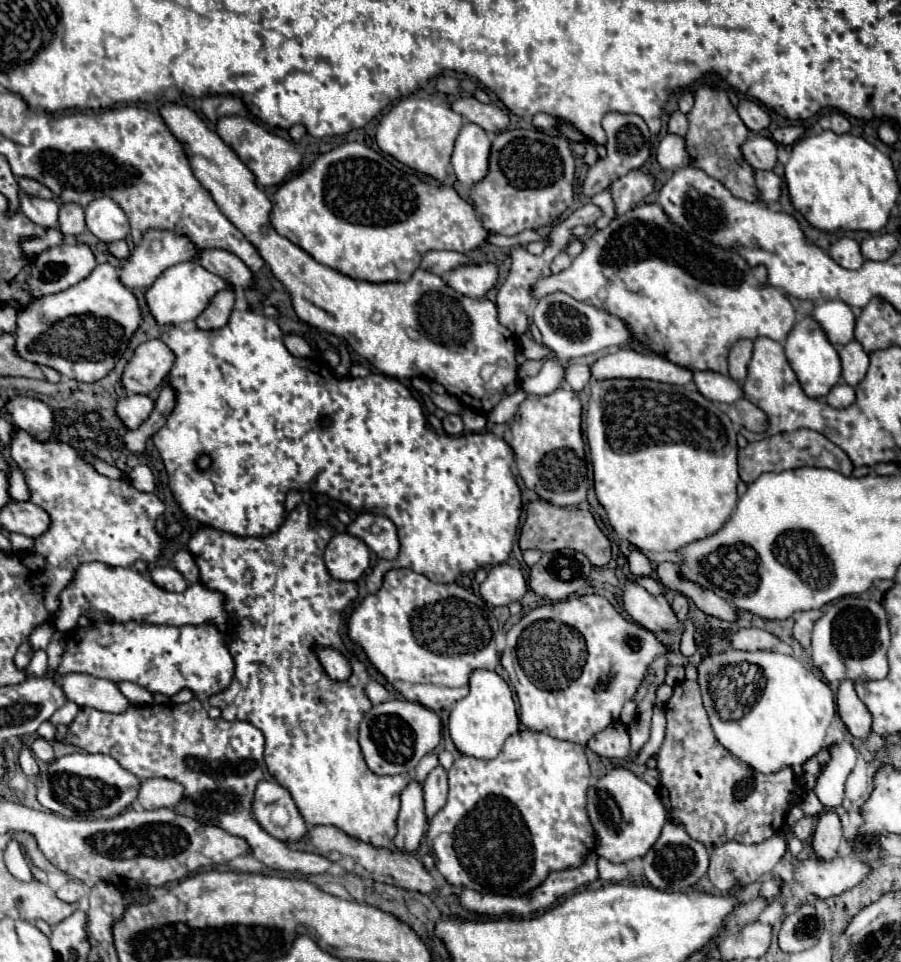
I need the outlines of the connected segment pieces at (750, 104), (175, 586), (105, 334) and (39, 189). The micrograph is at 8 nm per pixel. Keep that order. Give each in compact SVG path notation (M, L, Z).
M739 100L737 104L737 112L739 112L739 118L743 120L743 124L753 130L753 132L759 132L759 130L765 130L769 126L769 116L767 112L753 100Z
M157 566L151 570L151 580L167 592L183 592L187 588L185 578L171 566Z
M99 264L83 282L19 310L17 352L35 364L55 364L59 374L77 382L97 382L115 368L141 322L139 300L119 280L119 270L113 264Z
M17 178L17 182L19 182L19 188L21 188L25 194L29 194L29 196L53 198L53 192L51 192L47 186L43 186L41 182L33 180L33 178Z

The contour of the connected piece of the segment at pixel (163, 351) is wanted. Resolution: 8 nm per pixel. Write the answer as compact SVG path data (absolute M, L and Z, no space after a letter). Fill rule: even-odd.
M163 340L143 342L123 372L123 386L129 394L149 394L159 388L173 368L175 354Z

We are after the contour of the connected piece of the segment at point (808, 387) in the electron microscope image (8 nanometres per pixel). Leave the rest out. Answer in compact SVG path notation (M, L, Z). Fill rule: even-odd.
M811 316L803 318L793 326L785 342L785 354L793 372L797 374L797 380L803 392L809 398L827 396L827 392L841 380L841 362L839 362L837 350L831 346L831 342L827 342L827 336L823 334L823 330L819 330L819 324Z

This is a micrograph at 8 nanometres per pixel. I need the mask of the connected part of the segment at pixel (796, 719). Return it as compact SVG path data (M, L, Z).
M727 650L723 654L705 654L697 666L697 682L717 740L751 768L759 772L795 768L823 750L827 726L835 716L833 692L825 680L817 678L793 656L777 650Z

